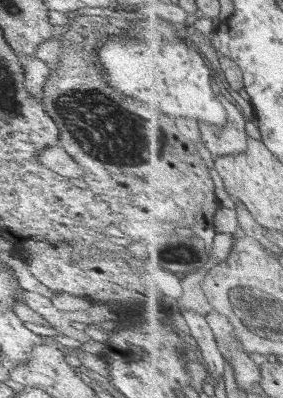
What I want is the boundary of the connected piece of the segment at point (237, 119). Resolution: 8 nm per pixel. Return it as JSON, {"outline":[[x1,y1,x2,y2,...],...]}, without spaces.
{"outline":[[236,105,227,107,227,122,222,127,215,124,200,123,197,120,201,143,213,159,245,154,244,151,248,149,246,119,238,111,240,109]]}

